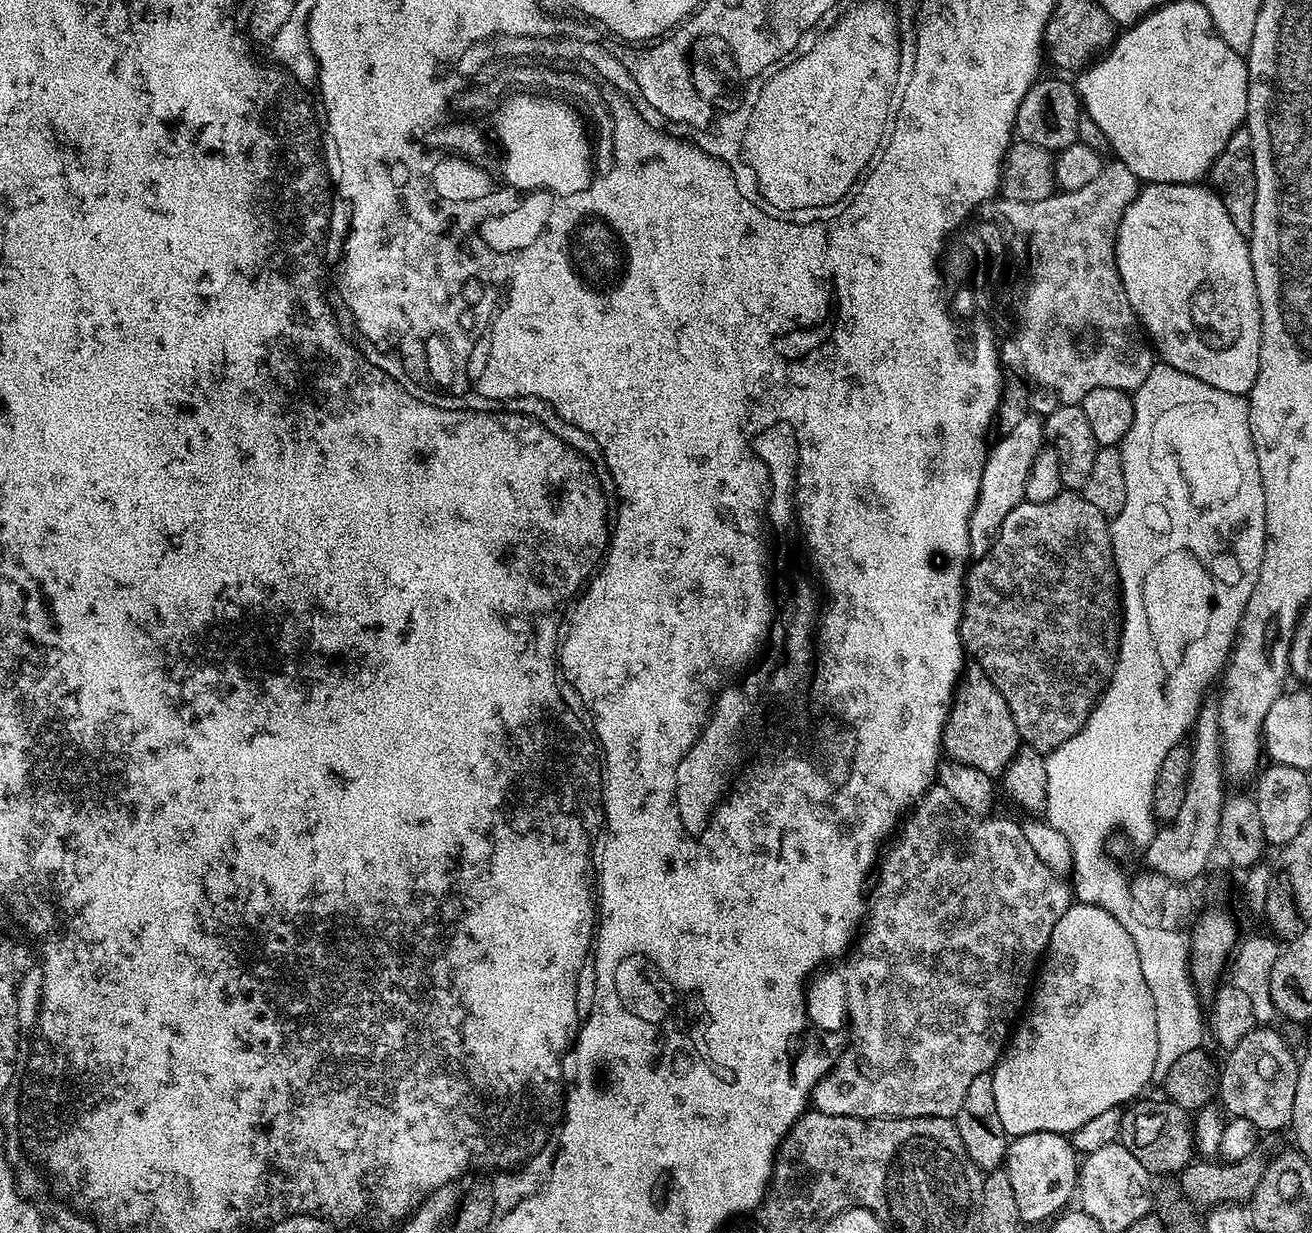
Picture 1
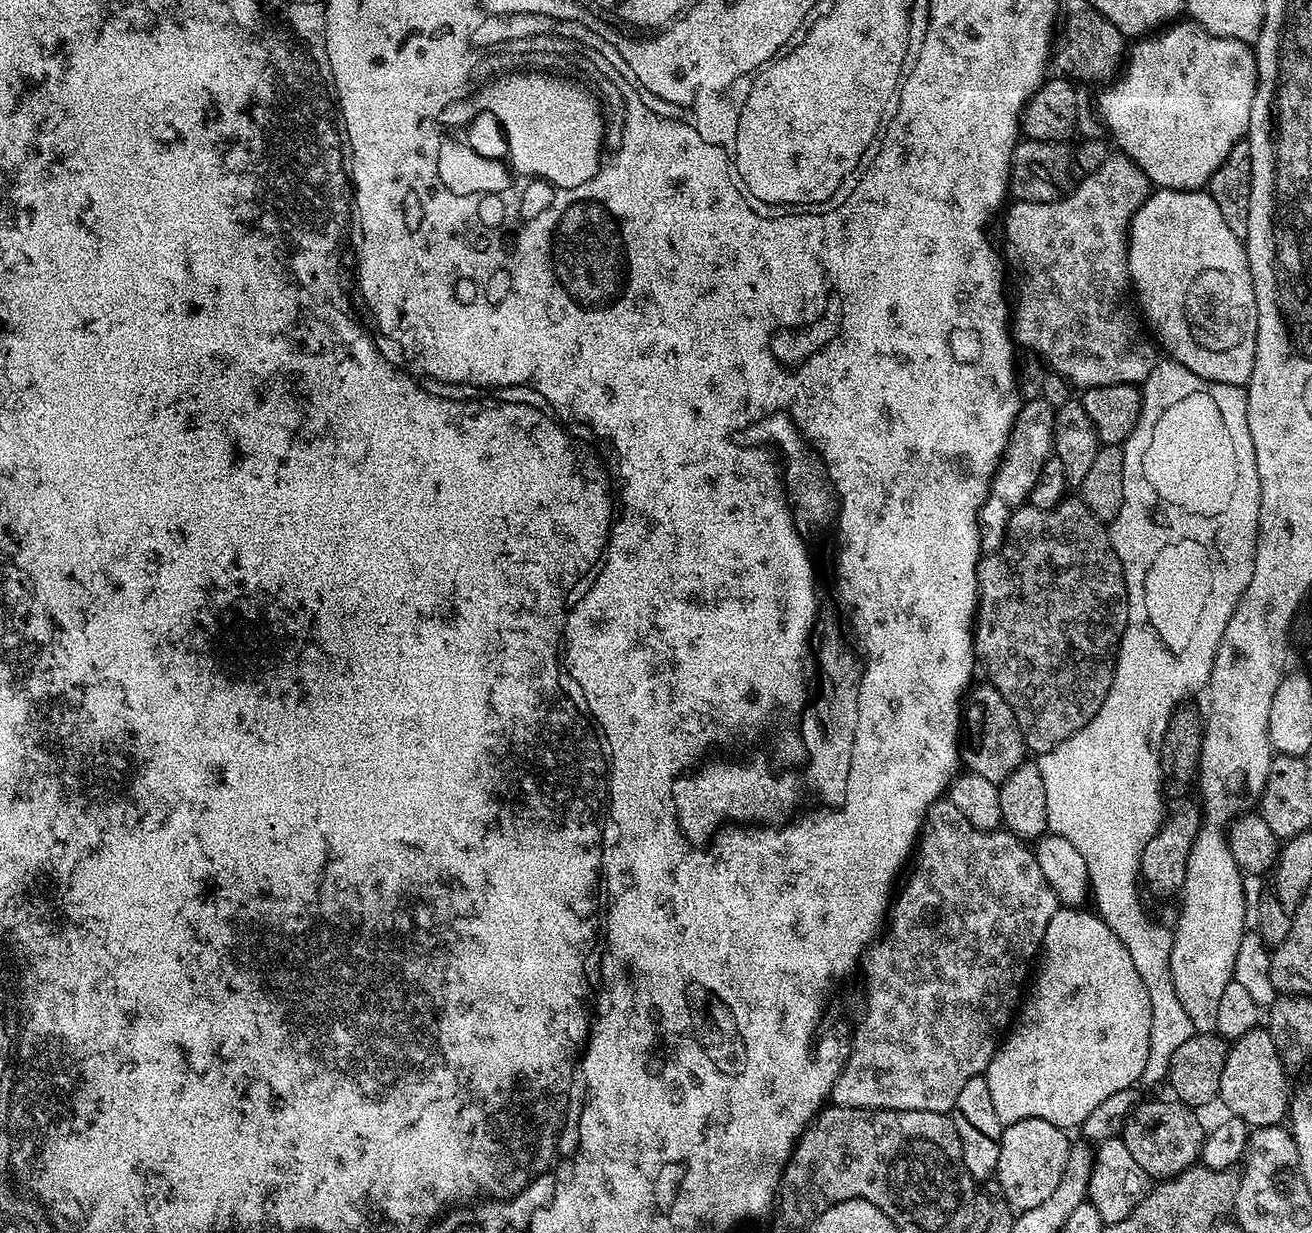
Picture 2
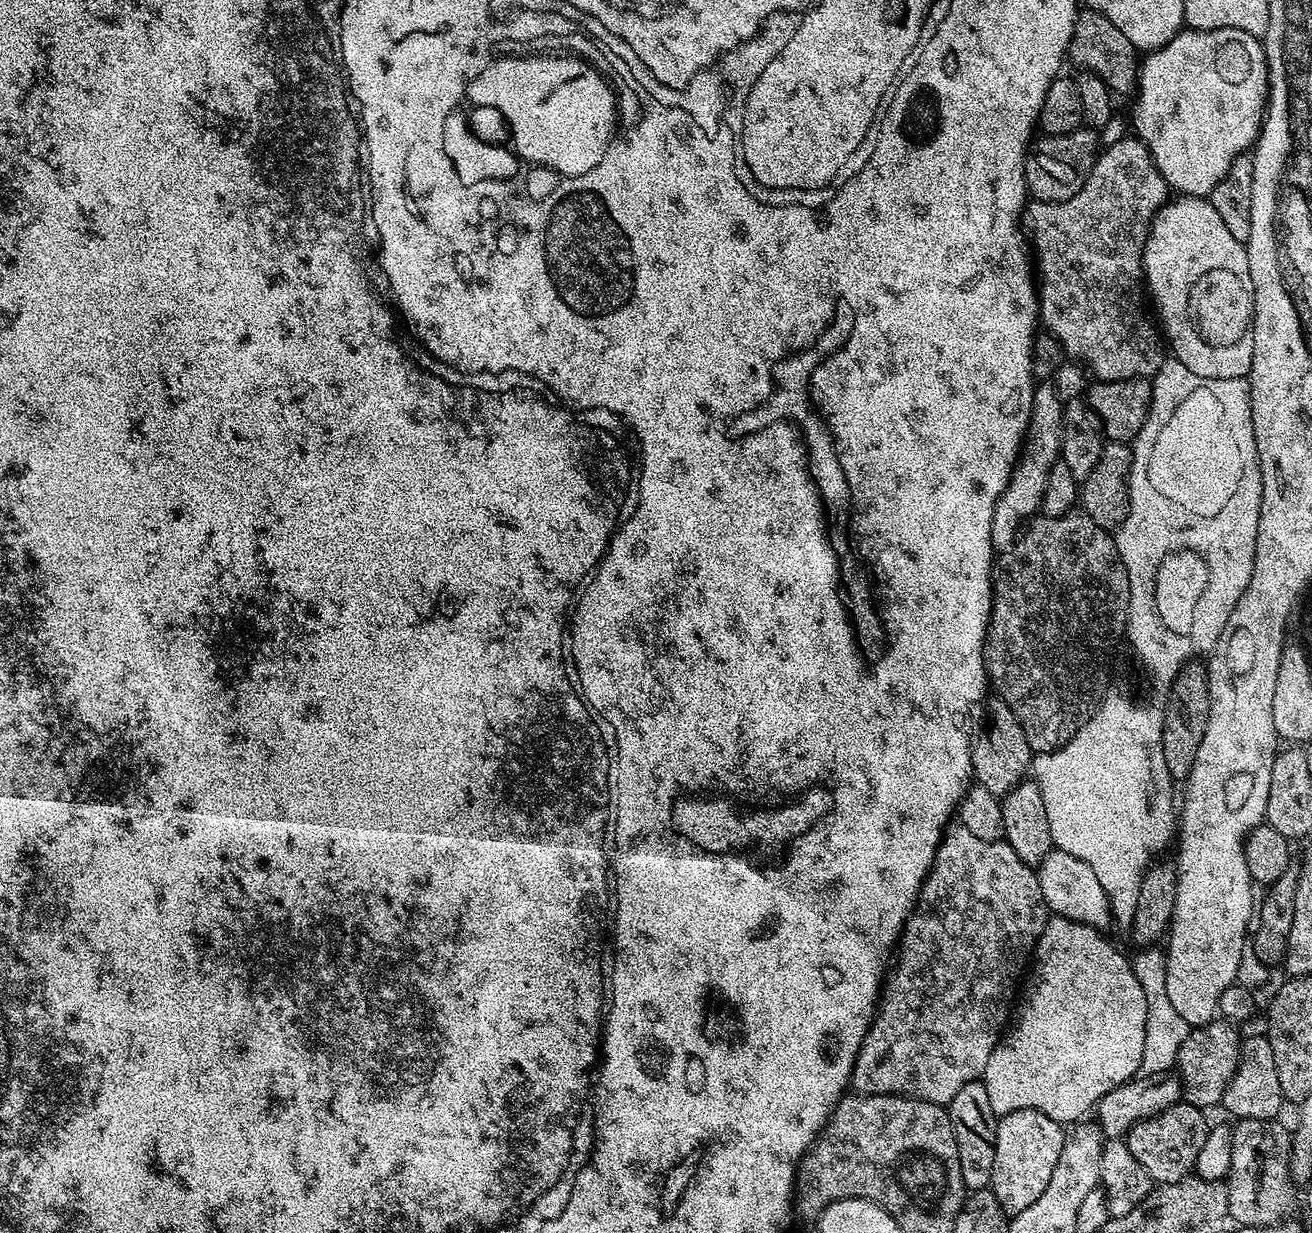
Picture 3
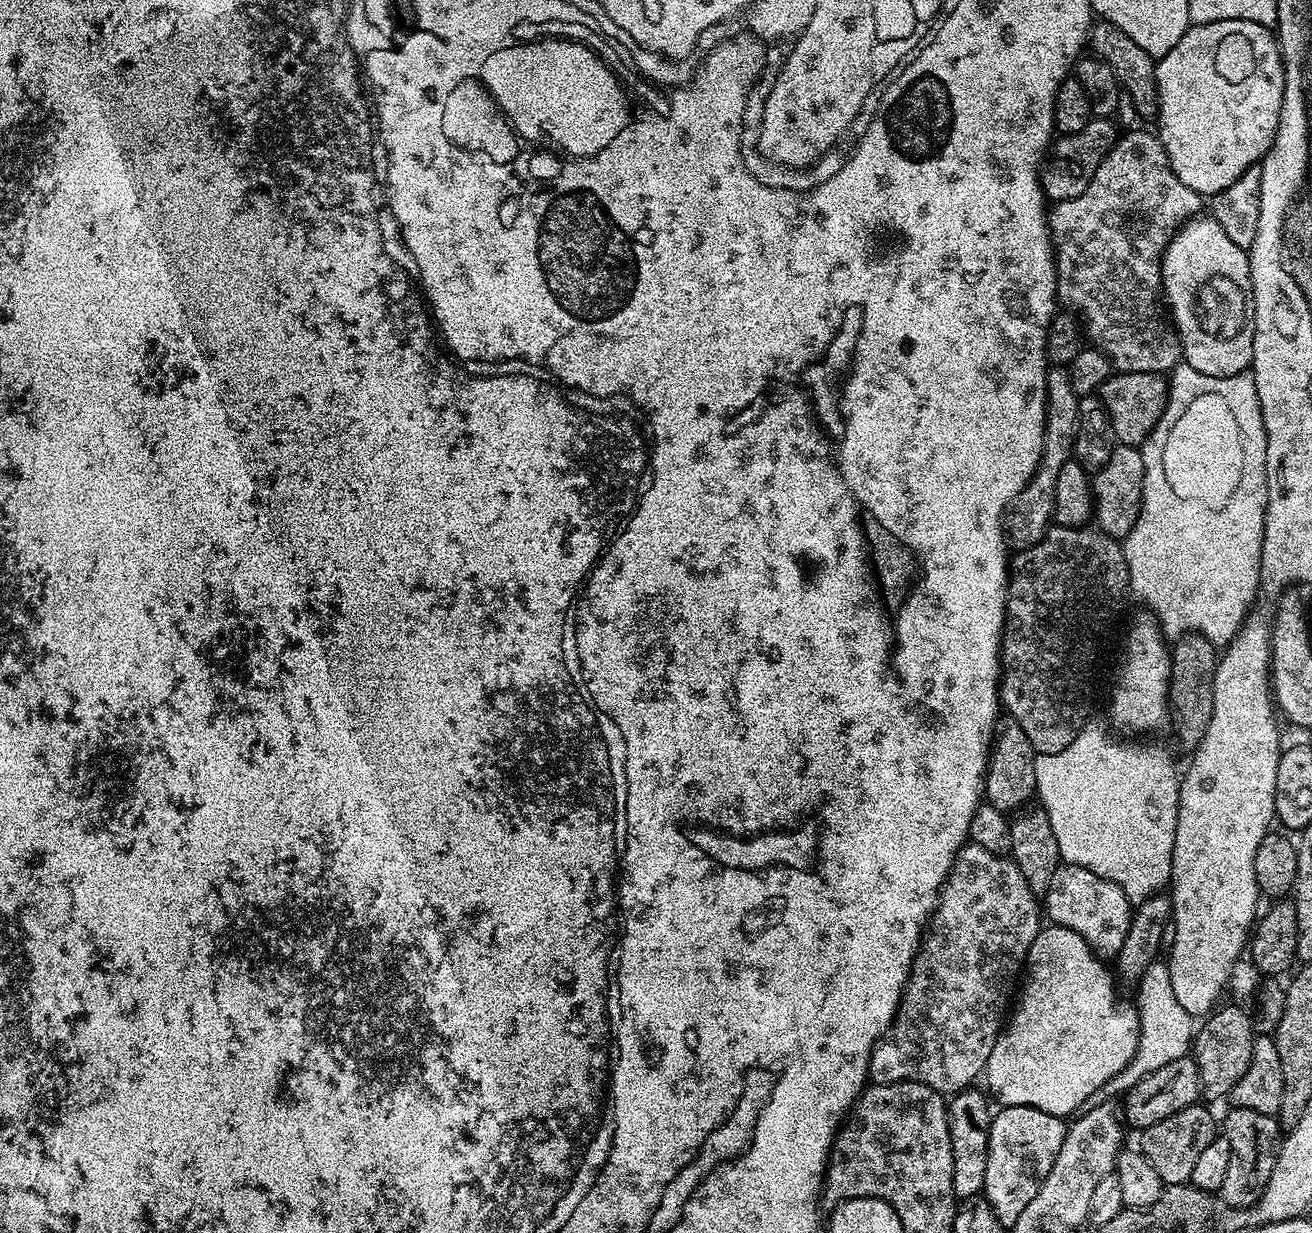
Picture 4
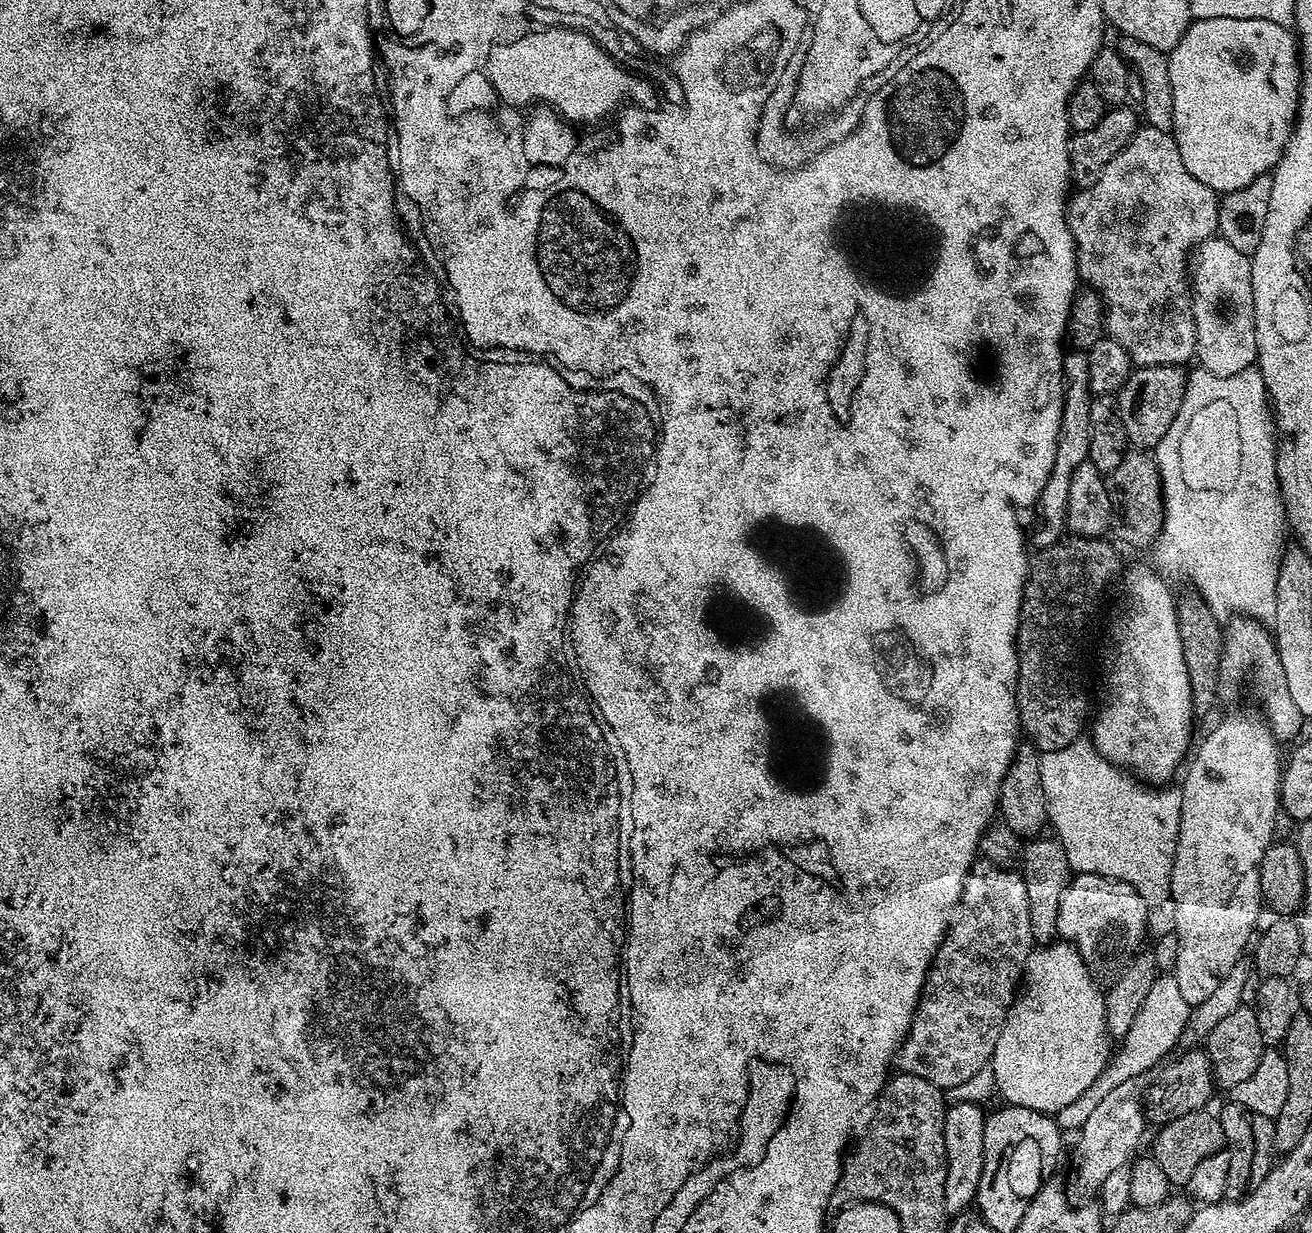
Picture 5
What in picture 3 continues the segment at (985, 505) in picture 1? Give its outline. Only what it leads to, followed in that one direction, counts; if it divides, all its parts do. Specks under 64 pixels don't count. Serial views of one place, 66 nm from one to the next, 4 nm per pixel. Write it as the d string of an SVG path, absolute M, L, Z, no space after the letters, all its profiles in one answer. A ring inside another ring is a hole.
M1040 382L1032 399L1032 418L1028 423L1028 435L1022 445L1019 461L1012 470L1006 490L994 506L992 519L992 546L997 553L1005 552L1016 543L1022 525L1040 512L1042 494L1046 490L1046 478L1061 459L1060 447L1064 437L1065 401L1056 391L1055 383ZM1021 523L1021 524L1020 524Z

